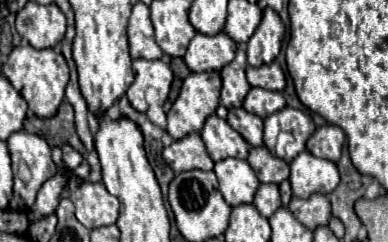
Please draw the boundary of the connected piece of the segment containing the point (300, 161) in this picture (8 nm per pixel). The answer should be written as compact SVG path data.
M302 151L290 163L290 185L294 195L300 199L308 199L314 193L330 195L338 183L338 167L328 159L320 159L308 151Z

